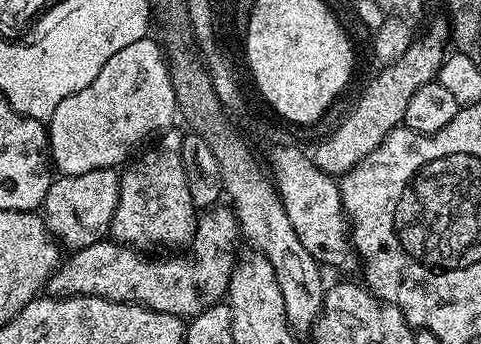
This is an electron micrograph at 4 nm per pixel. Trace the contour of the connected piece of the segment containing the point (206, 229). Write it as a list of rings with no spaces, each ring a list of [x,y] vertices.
[[[219,203],[198,214],[195,238],[191,240],[191,254],[188,257],[151,257],[155,255],[148,255],[114,239],[104,239],[84,249],[74,250],[70,254],[72,257],[64,256],[59,262],[59,268],[48,279],[45,289],[53,297],[100,297],[110,301],[127,301],[131,305],[143,305],[158,313],[190,319],[224,300],[237,260],[235,240],[240,240],[240,237],[239,219],[235,216],[234,209]]]

